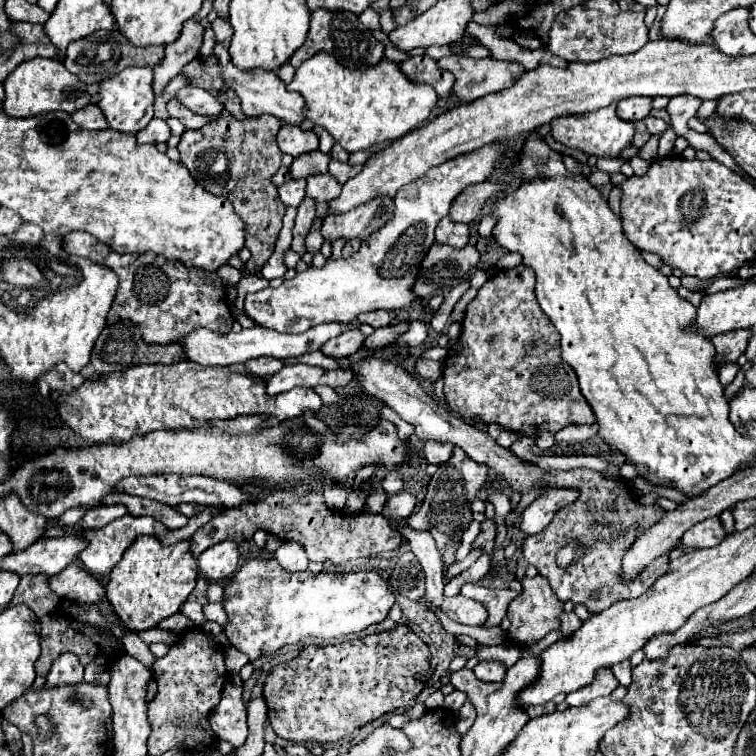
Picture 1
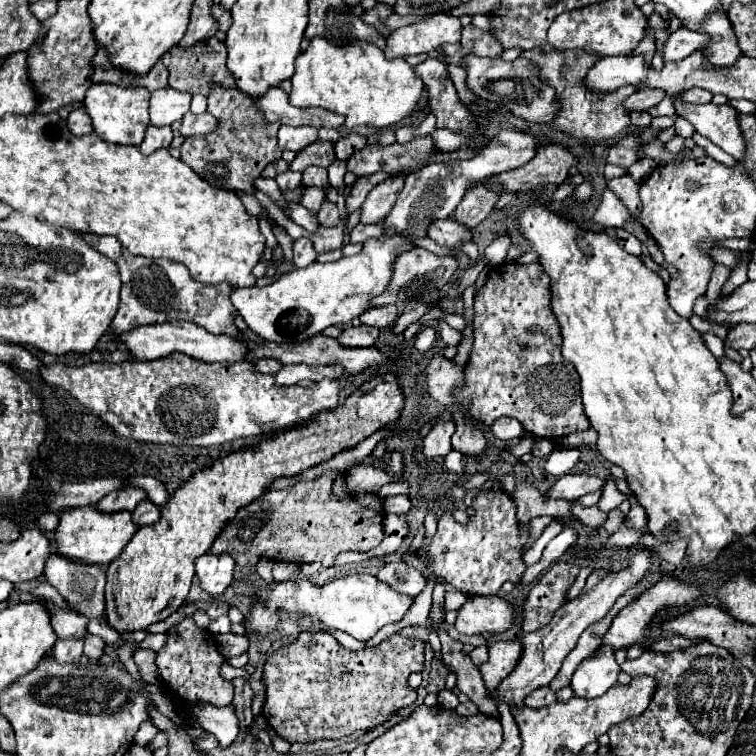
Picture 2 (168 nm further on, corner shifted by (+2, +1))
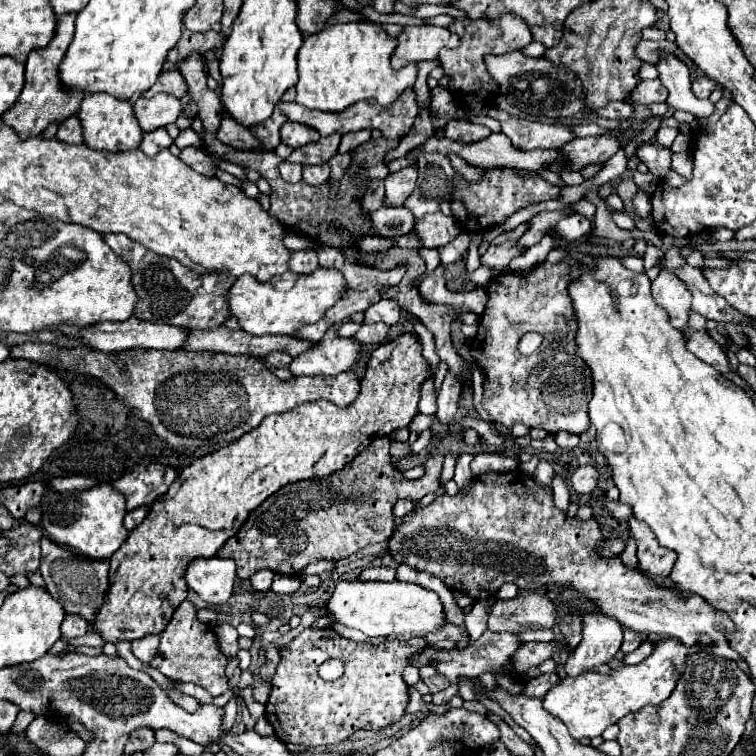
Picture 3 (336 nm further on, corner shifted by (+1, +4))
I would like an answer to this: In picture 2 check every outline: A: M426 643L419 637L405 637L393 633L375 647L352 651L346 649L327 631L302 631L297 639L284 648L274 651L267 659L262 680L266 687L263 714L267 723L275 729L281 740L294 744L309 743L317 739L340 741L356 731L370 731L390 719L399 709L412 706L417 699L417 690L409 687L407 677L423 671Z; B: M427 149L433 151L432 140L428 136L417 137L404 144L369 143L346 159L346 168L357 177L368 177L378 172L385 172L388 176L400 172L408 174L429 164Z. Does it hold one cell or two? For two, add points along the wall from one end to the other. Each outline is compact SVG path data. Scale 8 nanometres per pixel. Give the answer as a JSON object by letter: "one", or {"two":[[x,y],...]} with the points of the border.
{"A":"one","B":"one"}

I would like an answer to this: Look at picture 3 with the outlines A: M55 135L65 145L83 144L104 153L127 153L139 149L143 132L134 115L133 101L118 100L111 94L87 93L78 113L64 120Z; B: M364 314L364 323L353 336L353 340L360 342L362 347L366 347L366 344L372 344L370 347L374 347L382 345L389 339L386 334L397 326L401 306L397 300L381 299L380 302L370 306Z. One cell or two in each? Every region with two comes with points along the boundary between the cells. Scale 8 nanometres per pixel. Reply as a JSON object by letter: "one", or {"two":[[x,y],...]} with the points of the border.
{"A":{"two":[[76,115],[79,120],[83,143]]},"B":{"two":[[363,323],[383,322],[392,328]]}}

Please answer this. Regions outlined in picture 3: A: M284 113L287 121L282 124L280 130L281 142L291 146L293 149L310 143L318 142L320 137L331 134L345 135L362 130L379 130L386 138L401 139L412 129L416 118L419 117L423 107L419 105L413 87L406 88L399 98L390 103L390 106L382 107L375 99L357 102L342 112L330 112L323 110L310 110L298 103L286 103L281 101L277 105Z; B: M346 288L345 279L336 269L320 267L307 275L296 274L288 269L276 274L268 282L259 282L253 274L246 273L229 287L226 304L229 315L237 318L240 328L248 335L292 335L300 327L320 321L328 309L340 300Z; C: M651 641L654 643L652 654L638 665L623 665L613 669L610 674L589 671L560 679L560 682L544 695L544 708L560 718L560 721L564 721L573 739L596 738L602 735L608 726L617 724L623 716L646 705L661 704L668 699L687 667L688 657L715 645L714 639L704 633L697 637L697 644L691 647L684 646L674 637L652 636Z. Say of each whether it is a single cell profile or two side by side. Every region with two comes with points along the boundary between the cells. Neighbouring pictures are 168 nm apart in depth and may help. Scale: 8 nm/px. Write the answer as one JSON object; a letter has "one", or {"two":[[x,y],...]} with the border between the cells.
{"A":{"two":[[287,120],[309,125],[321,136]]},"B":"one","C":"one"}

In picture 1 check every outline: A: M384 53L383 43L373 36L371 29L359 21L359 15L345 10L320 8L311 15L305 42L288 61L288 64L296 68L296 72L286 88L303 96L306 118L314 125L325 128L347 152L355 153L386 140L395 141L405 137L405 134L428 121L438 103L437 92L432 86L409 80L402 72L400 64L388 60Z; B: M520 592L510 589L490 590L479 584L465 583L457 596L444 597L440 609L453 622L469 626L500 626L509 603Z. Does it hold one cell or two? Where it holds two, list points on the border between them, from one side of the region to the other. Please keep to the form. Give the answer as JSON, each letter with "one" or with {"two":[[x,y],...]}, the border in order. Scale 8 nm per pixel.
{"A":{"two":[[383,56],[375,65],[351,68],[342,65],[328,51],[320,50],[296,69]]},"B":{"two":[[460,592],[463,596],[474,598],[485,606],[487,619],[484,625]]}}

